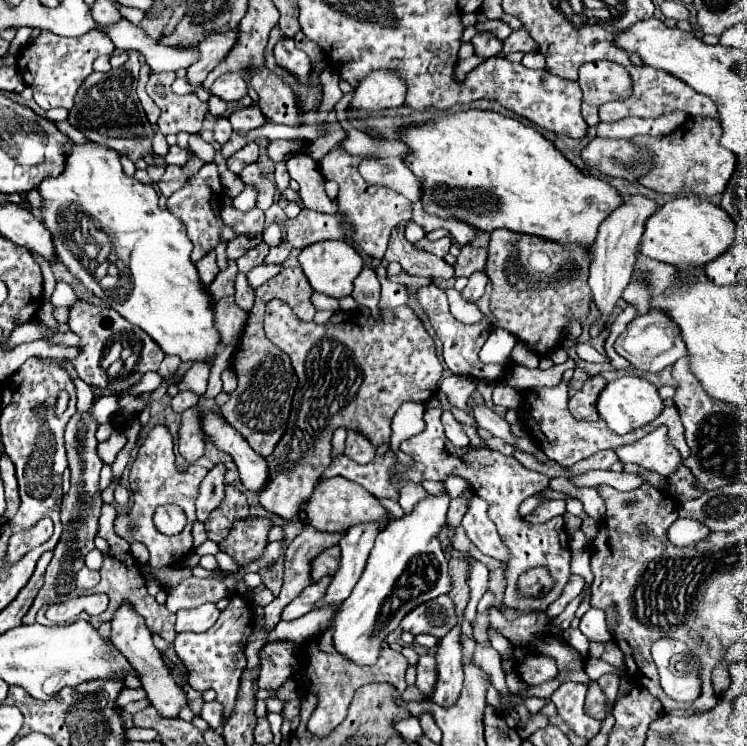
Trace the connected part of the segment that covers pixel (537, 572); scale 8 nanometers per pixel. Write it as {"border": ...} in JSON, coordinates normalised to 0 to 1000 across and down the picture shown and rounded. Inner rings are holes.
{"border":[[[707,763],[693,773],[693,795],[699,800],[726,800],[742,787],[742,776],[736,773],[734,763]]]}

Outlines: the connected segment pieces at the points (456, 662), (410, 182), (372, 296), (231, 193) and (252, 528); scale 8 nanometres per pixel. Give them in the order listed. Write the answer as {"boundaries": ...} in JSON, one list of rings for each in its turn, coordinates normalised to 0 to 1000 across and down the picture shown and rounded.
{"boundaries":[[[[610,838],[597,854],[589,857],[586,865],[586,875],[584,875],[584,886],[586,886],[586,916],[578,932],[578,940],[589,948],[602,948],[608,945],[608,940],[613,940],[613,929],[618,926],[618,913],[621,913],[621,902],[618,902],[618,865],[616,865],[616,838]]],[[[517,210],[511,216],[509,213],[485,216],[482,235],[495,245],[509,245],[509,248],[517,248],[517,251],[538,259],[549,269],[562,269],[562,264],[565,264],[565,245],[530,210]]],[[[485,361],[485,366],[474,374],[471,398],[482,412],[493,412],[495,417],[506,414],[509,377],[498,361]]],[[[270,176],[268,182],[278,192],[281,192],[289,201],[289,208],[285,217],[292,221],[292,232],[295,232],[295,240],[297,240],[297,248],[300,248],[300,256],[305,264],[316,264],[319,259],[324,259],[324,240],[316,237],[313,232],[305,229],[303,213],[296,206],[296,194],[286,186],[285,178],[280,176]]],[[[332,693],[329,698],[316,698],[305,723],[295,728],[295,736],[313,747],[321,757],[332,757],[356,736],[361,706],[364,704],[359,696]]]]}

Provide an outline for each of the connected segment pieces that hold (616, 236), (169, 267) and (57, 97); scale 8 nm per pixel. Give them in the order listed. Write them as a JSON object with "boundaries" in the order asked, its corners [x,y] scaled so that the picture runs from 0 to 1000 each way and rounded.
{"boundaries":[[[[846,261],[846,264],[841,264],[841,269],[835,275],[830,275],[830,280],[819,283],[817,291],[811,291],[811,296],[803,302],[798,326],[793,331],[795,342],[793,342],[790,374],[787,374],[787,382],[795,395],[795,406],[803,417],[803,425],[790,436],[790,449],[803,449],[809,444],[817,422],[822,420],[825,403],[833,398],[833,390],[843,379],[846,361],[851,353],[851,336],[854,336],[854,328],[857,328],[857,320],[862,312],[862,302],[865,302],[865,294],[876,283],[878,283],[876,269],[870,269],[859,261]]],[[[129,192],[99,194],[86,232],[56,243],[54,261],[59,267],[56,299],[62,299],[62,307],[72,318],[78,347],[115,387],[166,428],[193,441],[214,462],[220,476],[236,476],[246,487],[278,487],[289,479],[295,446],[286,436],[286,401],[268,379],[265,363],[254,350],[257,323],[249,315],[249,304],[225,280],[214,280],[212,261],[201,248],[190,248],[179,237],[166,235],[161,205]]],[[[56,42],[56,47],[35,63],[35,68],[27,68],[24,76],[24,95],[29,98],[35,114],[46,122],[46,135],[54,146],[70,146],[70,143],[86,143],[94,146],[99,141],[99,127],[110,109],[126,95],[123,84],[134,74],[150,74],[153,58],[147,52],[139,52],[137,44],[120,42],[104,52],[94,50],[78,50],[67,42]]]]}

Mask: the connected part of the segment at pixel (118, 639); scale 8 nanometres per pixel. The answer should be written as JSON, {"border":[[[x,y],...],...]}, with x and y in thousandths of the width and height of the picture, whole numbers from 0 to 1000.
{"border":[[[163,811],[153,822],[153,830],[150,830],[150,862],[171,883],[177,897],[185,902],[190,924],[195,926],[198,940],[212,950],[212,958],[214,961],[238,961],[244,948],[249,948],[249,932],[238,921],[238,916],[233,913],[228,897],[222,894],[222,889],[217,883],[217,875],[206,867],[201,843],[195,840],[190,827],[174,811]]]}

